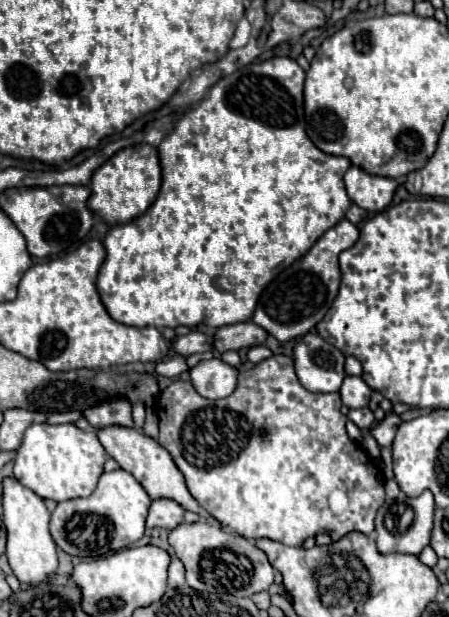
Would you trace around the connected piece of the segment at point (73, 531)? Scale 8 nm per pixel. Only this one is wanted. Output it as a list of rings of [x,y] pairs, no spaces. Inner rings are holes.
[[[124,469],[104,473],[96,491],[86,499],[70,499],[56,505],[50,531],[56,545],[78,557],[102,557],[120,551],[144,537],[144,523],[150,509],[150,497],[144,487]]]

